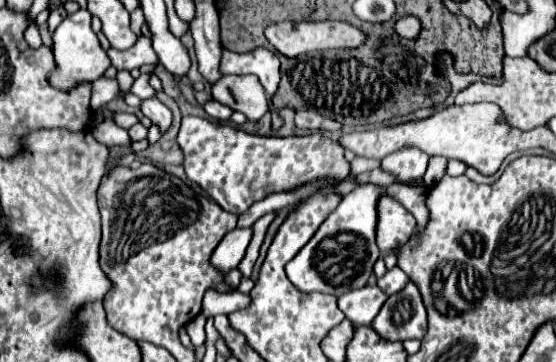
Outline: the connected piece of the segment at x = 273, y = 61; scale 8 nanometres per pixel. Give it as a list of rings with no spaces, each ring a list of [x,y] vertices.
[[[222,47],[220,73],[224,75],[256,75],[272,97],[280,83],[280,61],[276,53],[266,47],[259,47],[250,53],[238,54]]]

